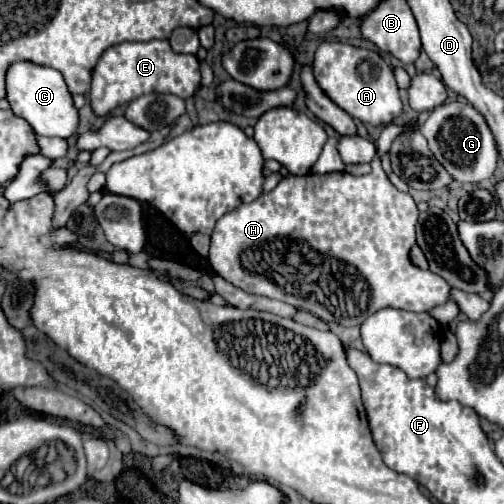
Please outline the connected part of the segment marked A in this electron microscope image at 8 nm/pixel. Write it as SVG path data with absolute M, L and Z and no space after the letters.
M323 42L313 60L313 74L321 90L349 116L369 126L389 124L401 114L399 88L395 84L391 66L375 52L343 42Z

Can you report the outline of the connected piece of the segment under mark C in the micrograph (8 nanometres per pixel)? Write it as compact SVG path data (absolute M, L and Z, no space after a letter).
M13 62L5 72L7 82L7 100L15 116L27 120L27 124L41 136L59 136L69 138L77 132L77 110L73 106L71 94L63 76L49 66L39 66L33 62Z

